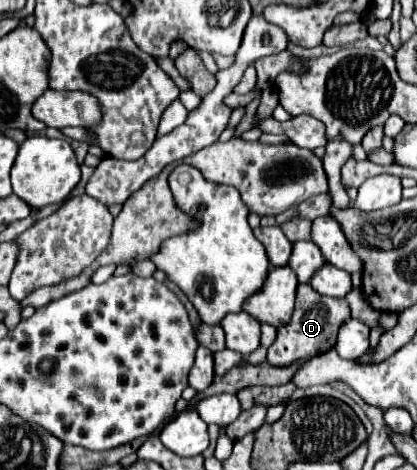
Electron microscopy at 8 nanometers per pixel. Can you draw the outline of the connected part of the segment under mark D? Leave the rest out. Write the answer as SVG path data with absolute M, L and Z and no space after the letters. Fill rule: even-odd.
M299 285L297 287L297 303L295 313L291 317L291 323L277 329L277 339L269 347L267 361L275 367L291 367L303 359L311 359L315 355L321 355L323 351L329 351L337 341L337 331L349 319L349 305L345 299L333 299L319 295L311 285Z

